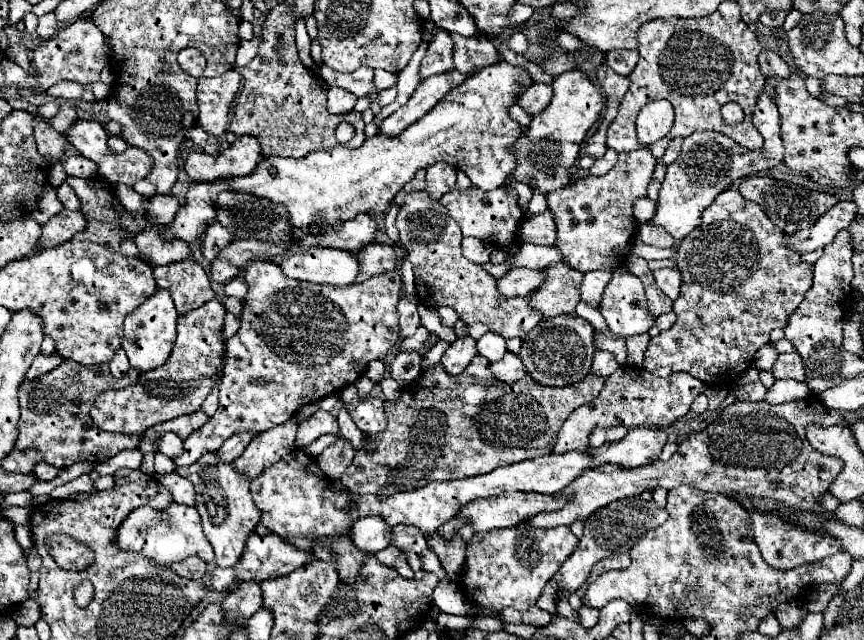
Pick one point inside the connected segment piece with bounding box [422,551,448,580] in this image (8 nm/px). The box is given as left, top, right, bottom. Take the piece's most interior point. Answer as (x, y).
(430, 563)

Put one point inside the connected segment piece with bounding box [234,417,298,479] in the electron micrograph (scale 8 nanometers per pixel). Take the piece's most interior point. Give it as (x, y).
(265, 449)

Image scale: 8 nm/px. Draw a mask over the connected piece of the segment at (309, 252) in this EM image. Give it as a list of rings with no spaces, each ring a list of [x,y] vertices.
[[[310,247],[306,251],[294,251],[286,255],[280,265],[284,275],[292,279],[338,287],[352,285],[360,273],[360,261],[356,253],[348,249]]]

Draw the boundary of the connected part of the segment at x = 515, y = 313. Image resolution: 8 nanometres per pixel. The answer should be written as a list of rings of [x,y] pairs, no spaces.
[[[414,191],[404,197],[396,227],[400,233],[400,241],[410,253],[416,275],[416,293],[424,305],[450,305],[456,309],[462,321],[486,323],[490,331],[502,335],[504,339],[526,337],[528,331],[538,325],[540,313],[530,307],[528,297],[500,297],[496,291],[496,279],[482,271],[480,265],[464,259],[460,251],[462,233],[458,223],[448,215],[446,207],[442,207],[438,201],[432,201],[426,191]]]

